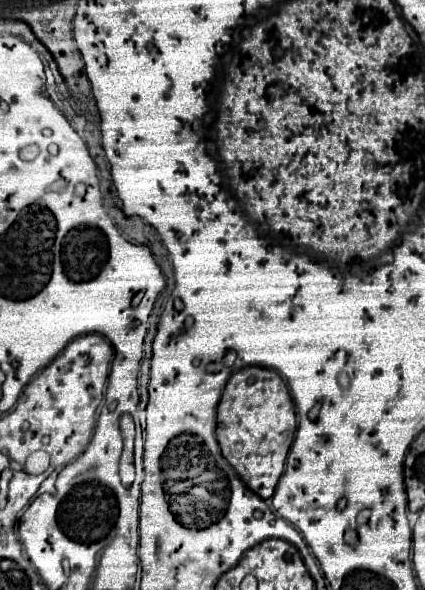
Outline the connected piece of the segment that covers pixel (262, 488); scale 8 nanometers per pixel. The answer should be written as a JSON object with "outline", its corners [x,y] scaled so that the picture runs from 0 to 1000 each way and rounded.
{"outline":[[[579,620],[541,637],[513,685],[508,742],[522,773],[546,786],[569,817],[612,844],[635,844],[645,837],[692,732],[696,698],[687,671],[654,631],[616,620]]]}

